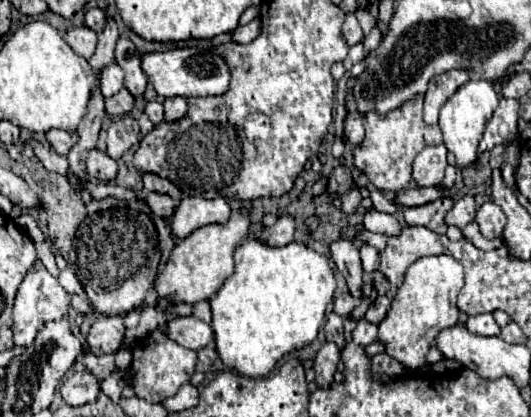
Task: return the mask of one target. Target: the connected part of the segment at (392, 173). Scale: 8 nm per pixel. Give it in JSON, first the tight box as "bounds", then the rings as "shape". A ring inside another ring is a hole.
{"bounds":[354,94,442,192],"shape":[[[418,94],[412,100],[404,102],[400,108],[380,116],[376,110],[364,114],[364,140],[354,148],[354,166],[368,176],[368,180],[384,192],[400,192],[410,184],[412,178],[412,160],[416,154],[426,148],[442,142],[442,132],[438,126],[428,126],[422,120],[422,102],[424,96]]]}

